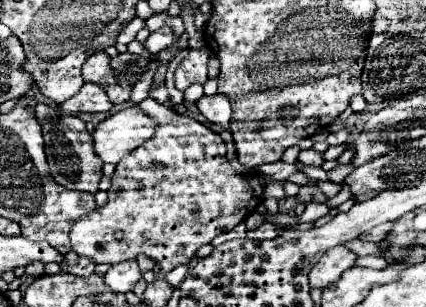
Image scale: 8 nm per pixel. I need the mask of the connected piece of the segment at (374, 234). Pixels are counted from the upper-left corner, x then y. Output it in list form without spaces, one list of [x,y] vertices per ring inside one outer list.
[[[393,222],[382,223],[371,229],[369,232],[361,234],[360,239],[378,244],[386,238],[389,231],[391,231],[391,227],[393,227],[393,224]]]

